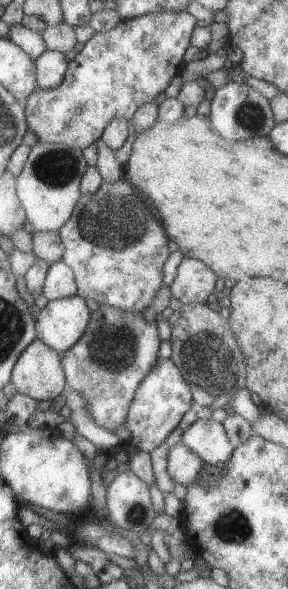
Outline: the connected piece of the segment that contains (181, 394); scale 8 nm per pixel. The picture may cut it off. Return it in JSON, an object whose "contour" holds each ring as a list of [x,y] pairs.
{"contour":[[[157,358],[154,366],[148,374],[140,380],[136,392],[130,400],[124,426],[130,434],[128,442],[132,442],[136,448],[149,453],[158,444],[164,442],[164,438],[179,426],[180,418],[194,407],[193,398],[186,381],[174,362],[170,358]]]}

